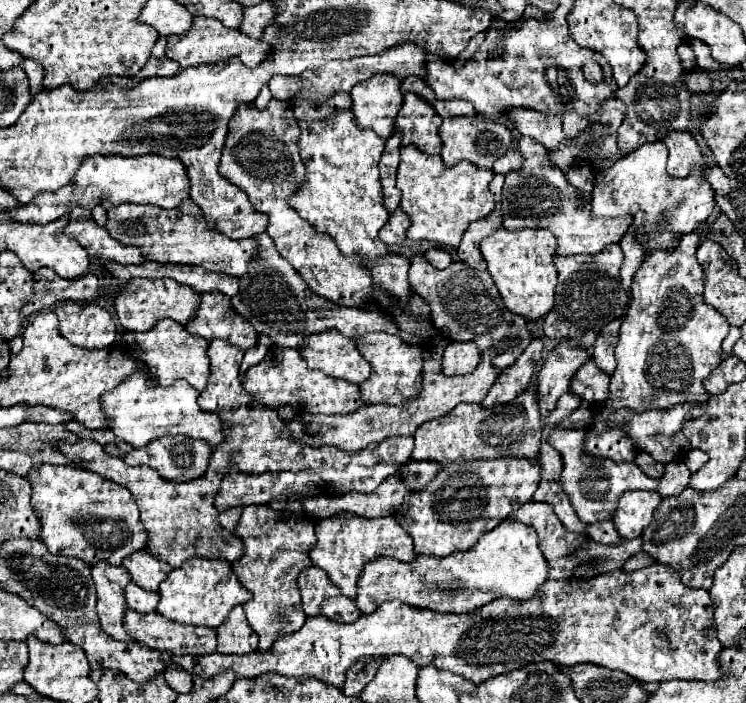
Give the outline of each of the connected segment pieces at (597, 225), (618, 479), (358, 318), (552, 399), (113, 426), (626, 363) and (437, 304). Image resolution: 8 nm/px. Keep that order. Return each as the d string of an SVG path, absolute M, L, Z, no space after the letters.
M522 136L518 142L518 150L524 156L520 170L508 172L504 188L502 188L502 212L504 212L504 226L508 230L522 230L522 228L548 228L556 240L558 256L576 256L576 254L598 254L606 246L620 242L626 234L628 226L632 226L634 218L596 218L592 216L590 200L588 204L580 204L578 190L570 186L564 174L548 160L546 148L542 144Z
M556 426L554 434L550 436L550 444L562 454L564 470L560 480L570 496L576 514L584 524L612 520L618 500L626 490L652 490L652 484L658 484L658 480L646 476L634 462L612 464L598 456L586 456L586 452L582 452L582 436L586 436L586 430L562 430Z
M266 232L254 236L260 244L258 256L250 262L248 274L242 276L240 292L232 298L232 308L250 320L258 334L270 338L274 346L280 348L298 348L302 344L302 334L314 334L324 330L338 330L346 338L362 338L364 332L388 332L398 334L398 326L392 318L376 312L376 310L360 310L360 308L344 308L322 296L310 292L304 280L294 272L288 260L284 260L274 248L274 240Z
M558 344L554 348L554 352L544 360L544 366L538 374L538 404L540 404L540 422L542 422L542 426L546 426L546 420L548 420L550 412L554 410L558 398L570 390L570 380L572 380L574 372L588 358L590 358L590 352L582 352L582 348L578 350L578 348L570 348L570 344Z
M140 360L138 368L122 380L114 390L104 394L100 398L102 412L106 414L108 428L116 434L118 440L124 440L132 444L134 448L146 446L148 442L166 436L166 434L186 434L190 438L204 438L210 442L210 446L216 446L222 442L222 428L220 428L220 418L212 412L204 412L196 398L198 392L184 380L174 382L168 388L154 386L150 384L150 378L144 372L144 364Z
M704 224L694 232L680 236L678 246L674 250L654 250L644 256L640 268L632 280L632 302L622 318L618 344L614 350L616 370L610 378L610 396L606 402L596 404L592 416L592 430L604 432L608 426L598 424L598 410L616 410L628 406L636 412L644 412L650 408L672 408L678 402L706 402L708 392L702 388L702 380L716 368L722 360L722 340L730 330L728 320L714 308L708 306L702 298L704 294L704 270L696 258L696 248L702 240Z
M418 254L410 262L408 282L410 282L412 290L418 292L418 296L430 306L434 328L448 340L456 340L456 342L472 340L472 342L476 342L476 346L480 350L486 350L486 348L490 348L490 344L508 340L508 338L522 342L514 350L508 350L496 358L496 368L500 368L500 370L510 366L524 352L526 344L530 344L530 340L532 340L532 336L526 328L526 320L522 316L512 314L510 310L506 310L502 296L492 280L492 276L486 270L480 272L476 268L470 268L468 264L454 262L454 272L446 272L446 270L438 270L434 266L430 266L430 262L422 254Z

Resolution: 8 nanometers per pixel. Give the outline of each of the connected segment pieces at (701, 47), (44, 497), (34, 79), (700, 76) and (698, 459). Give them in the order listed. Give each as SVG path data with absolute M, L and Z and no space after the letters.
M688 40L688 44L690 44L690 48L694 50L694 54L696 54L696 62L698 62L698 66L700 66L702 70L712 72L712 70L722 70L722 68L726 68L726 66L720 66L718 62L712 60L712 56L710 56L710 48L708 48L702 40Z
M36 464L28 472L28 480L34 488L34 508L38 508L42 516L40 540L52 554L78 556L90 566L98 560L120 566L126 556L148 546L144 526L134 520L138 506L120 484L90 470L54 464Z
M24 58L22 62L22 68L30 80L30 94L36 96L38 92L44 90L42 86L42 64L38 64L38 60L32 60L32 58Z
M692 70L686 76L686 86L690 88L690 92L694 94L702 94L702 92L712 92L712 80L702 72L702 70Z
M690 450L688 456L686 456L686 466L688 466L690 472L698 472L706 464L706 460L708 460L706 452L702 452L702 450Z

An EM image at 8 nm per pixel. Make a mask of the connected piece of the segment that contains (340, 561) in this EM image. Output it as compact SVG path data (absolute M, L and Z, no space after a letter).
M340 512L336 516L318 520L316 536L318 536L318 542L310 550L312 564L322 568L330 576L330 580L344 592L344 596L350 596L350 598L356 598L358 578L370 560L388 556L402 562L412 562L416 558L410 536L402 532L402 526L394 520L394 516L362 518L350 512Z

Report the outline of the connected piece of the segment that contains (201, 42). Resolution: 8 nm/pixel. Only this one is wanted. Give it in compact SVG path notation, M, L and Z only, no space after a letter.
M194 18L194 28L190 28L182 36L170 36L168 46L166 46L166 56L176 60L182 68L214 64L214 62L222 60L222 56L238 56L246 66L256 68L262 62L262 58L270 52L272 52L270 44L250 38L250 36L242 34L239 29L226 28L220 24L220 20L214 20L214 18Z

